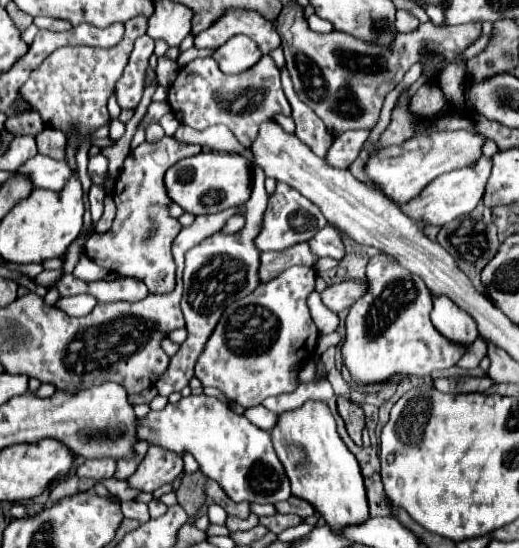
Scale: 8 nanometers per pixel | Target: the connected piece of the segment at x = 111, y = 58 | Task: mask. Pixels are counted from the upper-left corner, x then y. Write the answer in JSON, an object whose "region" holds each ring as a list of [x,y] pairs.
{"region":[[[138,16],[126,22],[126,34],[122,42],[112,48],[94,48],[94,46],[64,46],[54,50],[28,78],[20,88],[22,96],[32,104],[32,108],[42,116],[42,122],[54,128],[76,126],[82,134],[90,134],[96,128],[104,126],[110,116],[106,102],[114,92],[116,80],[122,76],[122,70],[128,62],[128,56],[134,48],[136,38],[146,34],[147,18]]]}

